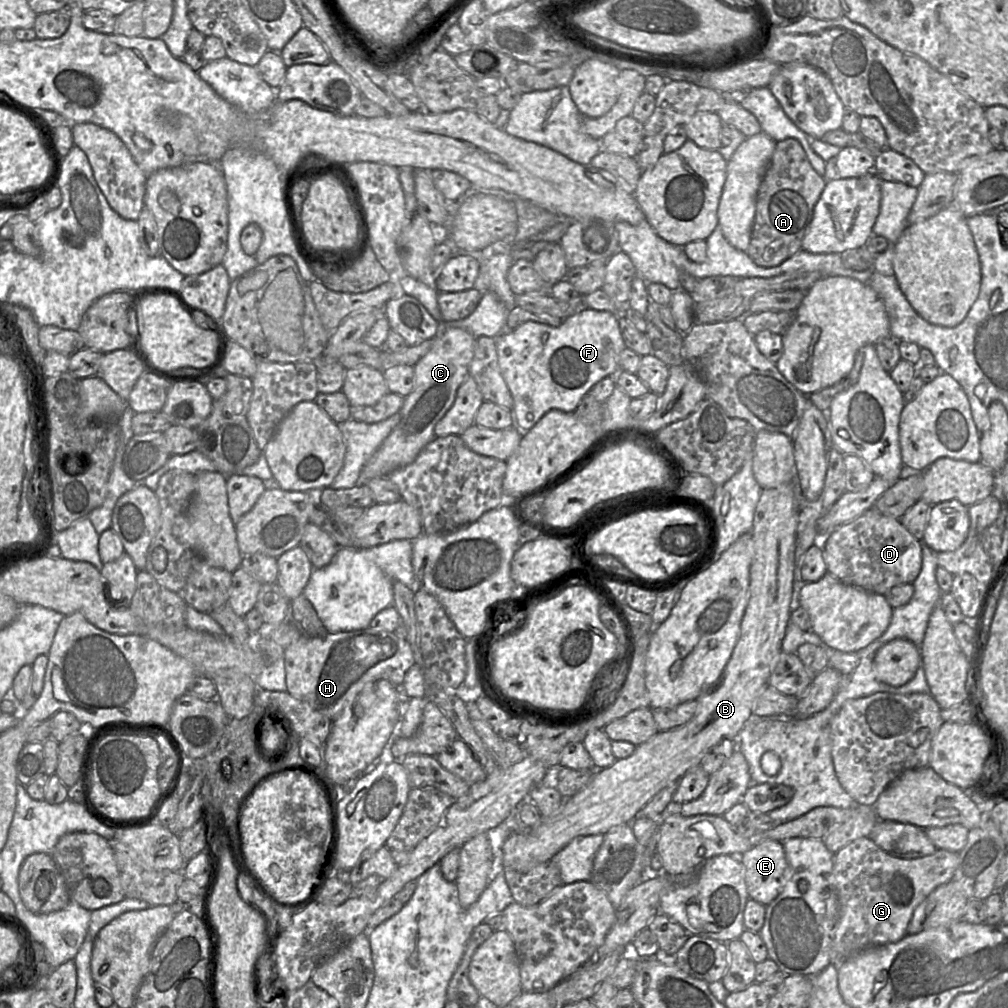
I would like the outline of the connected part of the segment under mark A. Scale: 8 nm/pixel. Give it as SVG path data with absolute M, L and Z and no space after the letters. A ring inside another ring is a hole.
M797 140L776 142L770 165L757 193L755 218L746 251L757 266L779 266L802 249L802 240L825 184L826 181L813 169Z

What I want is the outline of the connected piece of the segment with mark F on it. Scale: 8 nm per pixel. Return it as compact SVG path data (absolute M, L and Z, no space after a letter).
M591 308L571 315L558 327L527 321L496 338L498 366L513 399L514 425L529 431L547 412L558 409L574 412L582 398L600 380L619 373L619 356L626 347L619 328L618 315Z

